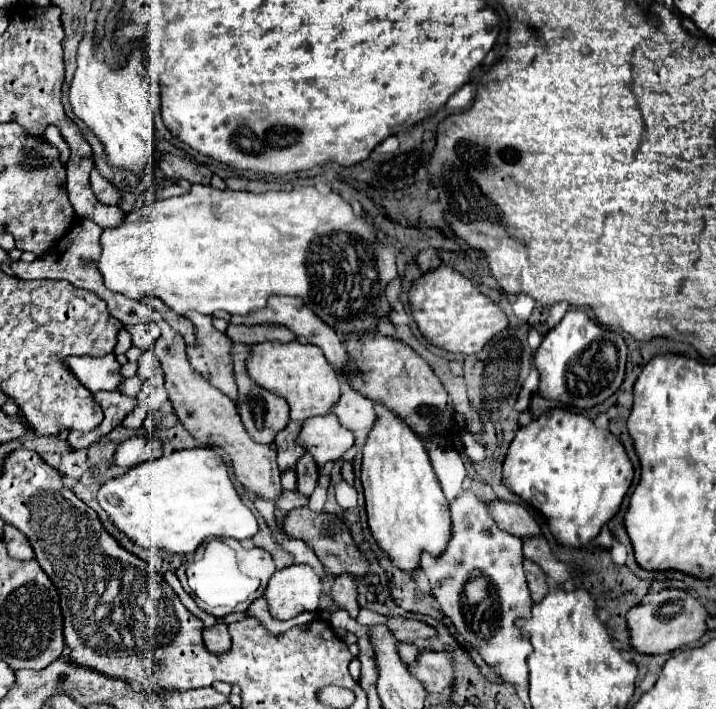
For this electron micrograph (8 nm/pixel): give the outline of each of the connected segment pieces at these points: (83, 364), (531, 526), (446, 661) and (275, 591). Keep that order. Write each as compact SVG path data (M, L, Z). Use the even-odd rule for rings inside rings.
M103 355L103 357L65 357L65 367L79 379L83 387L87 387L91 393L95 391L115 391L117 385L123 381L119 375L119 363L115 361L115 355Z
M495 499L495 501L487 503L487 509L489 509L489 515L493 517L493 521L511 535L517 535L517 537L541 535L537 521L527 513L527 509L523 505Z
M425 651L417 655L415 663L407 665L407 669L429 693L439 693L453 685L453 659L449 653Z
M291 565L273 573L263 597L273 619L287 621L303 611L319 609L321 581L309 565Z

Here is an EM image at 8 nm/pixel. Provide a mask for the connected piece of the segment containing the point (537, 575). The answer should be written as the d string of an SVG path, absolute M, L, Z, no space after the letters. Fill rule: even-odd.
M525 559L525 577L527 577L529 589L531 589L531 597L533 597L533 601L539 603L539 601L549 593L547 575L545 575L537 565L533 565L533 561Z

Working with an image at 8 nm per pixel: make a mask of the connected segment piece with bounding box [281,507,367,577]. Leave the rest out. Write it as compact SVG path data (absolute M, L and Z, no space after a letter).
M307 507L293 509L293 511L287 513L281 531L285 535L293 537L293 539L305 541L315 551L315 555L319 557L319 561L323 563L327 573L333 575L333 577L343 575L343 573L363 577L367 573L367 561L357 551L347 525L339 517L335 517L335 515L329 515L329 513L311 513Z

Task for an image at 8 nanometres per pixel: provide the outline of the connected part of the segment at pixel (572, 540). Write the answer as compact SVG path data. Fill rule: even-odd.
M553 409L531 421L527 427L521 427L503 461L505 487L509 487L509 491L519 495L523 501L537 507L547 517L547 525L557 543L567 547L585 547L599 535L601 527L609 523L609 519L619 511L621 501L631 487L633 475L633 465L625 453L625 447L613 433L607 429L597 429L591 419L565 409ZM535 493L543 493L545 501L539 503Z

